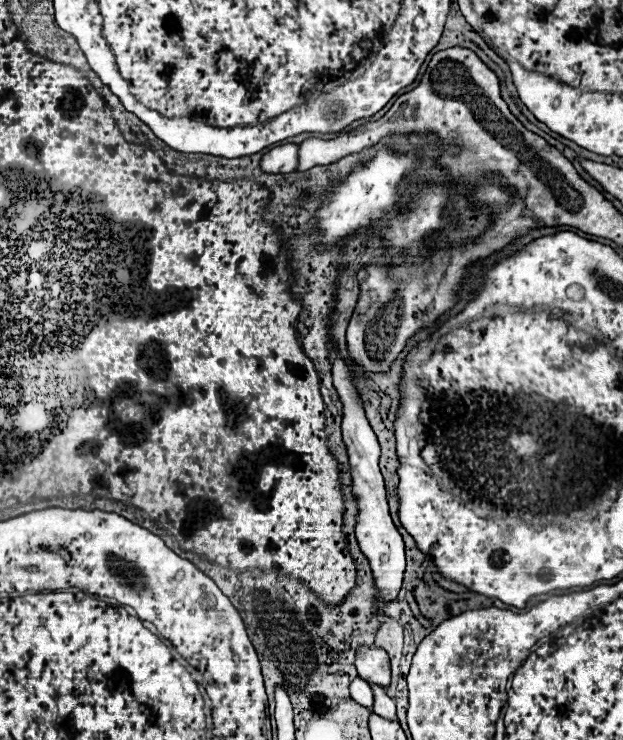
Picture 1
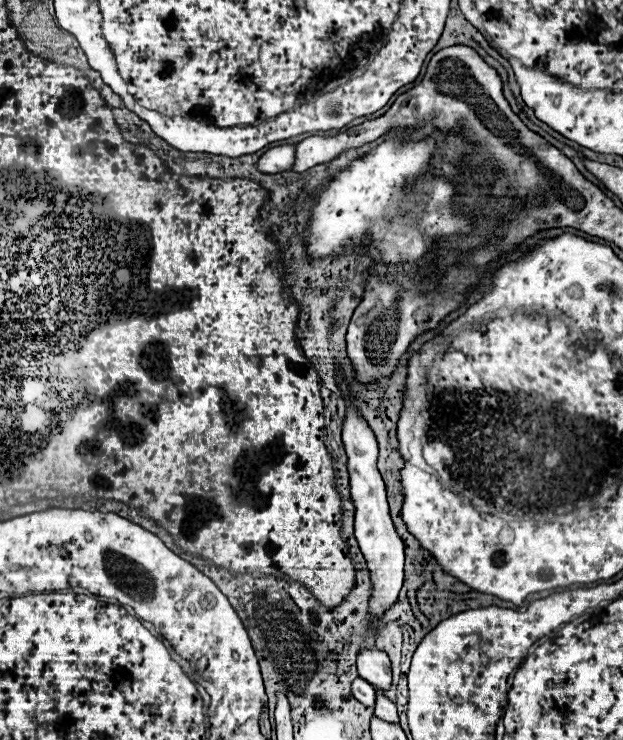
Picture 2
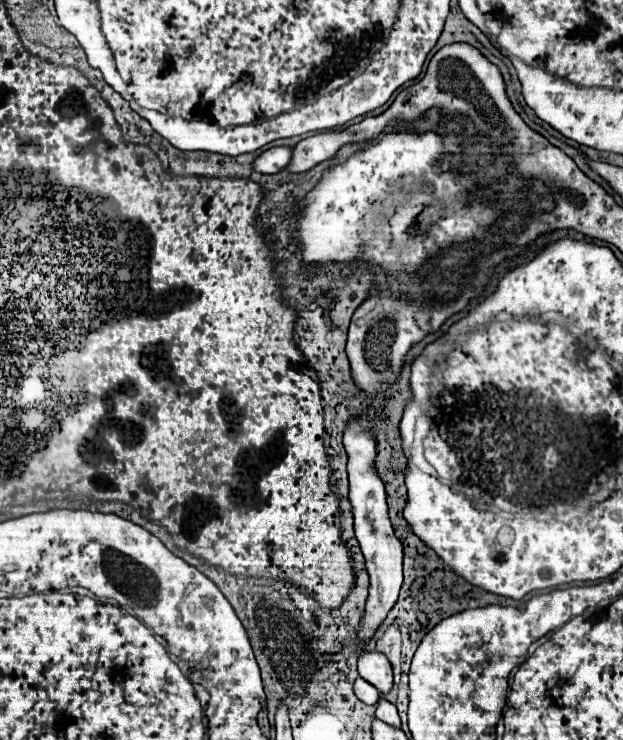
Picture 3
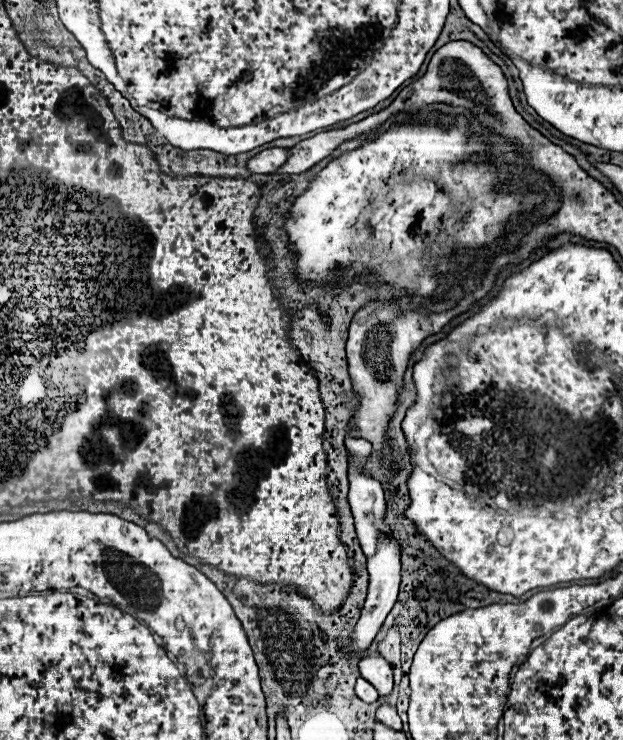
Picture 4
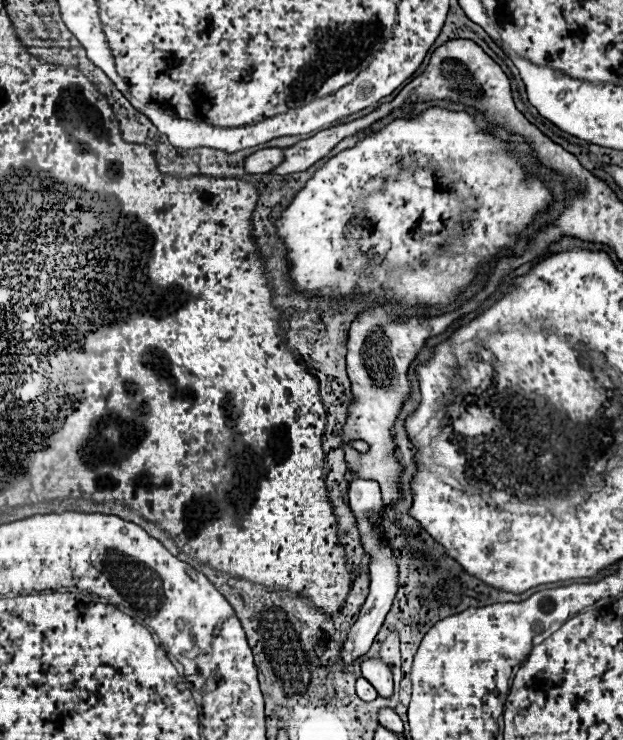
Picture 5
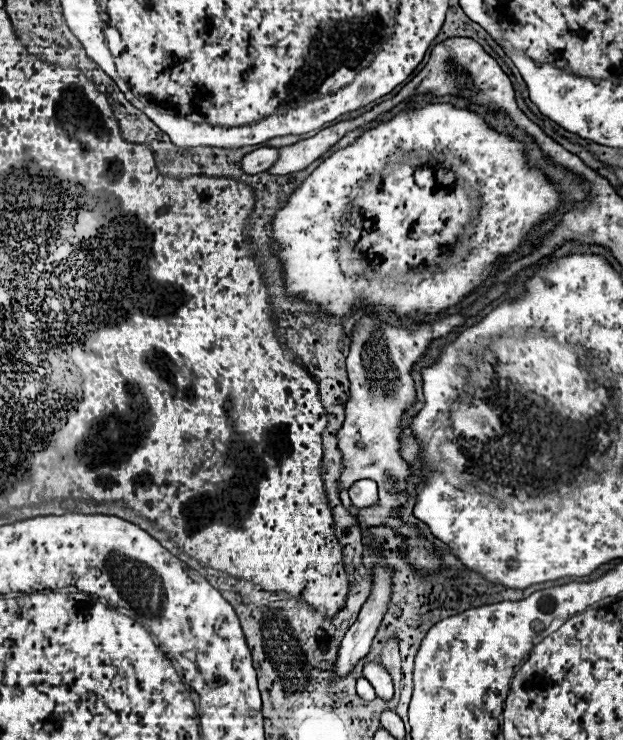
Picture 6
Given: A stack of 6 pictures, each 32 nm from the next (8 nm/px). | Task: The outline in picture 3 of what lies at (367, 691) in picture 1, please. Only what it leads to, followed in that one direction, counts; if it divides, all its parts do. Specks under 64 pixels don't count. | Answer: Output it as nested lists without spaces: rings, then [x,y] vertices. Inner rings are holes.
[[[358,678],[358,680],[354,682],[354,694],[356,694],[364,704],[376,704],[378,698],[380,698],[378,690],[376,690],[374,686],[370,686],[364,678]]]

